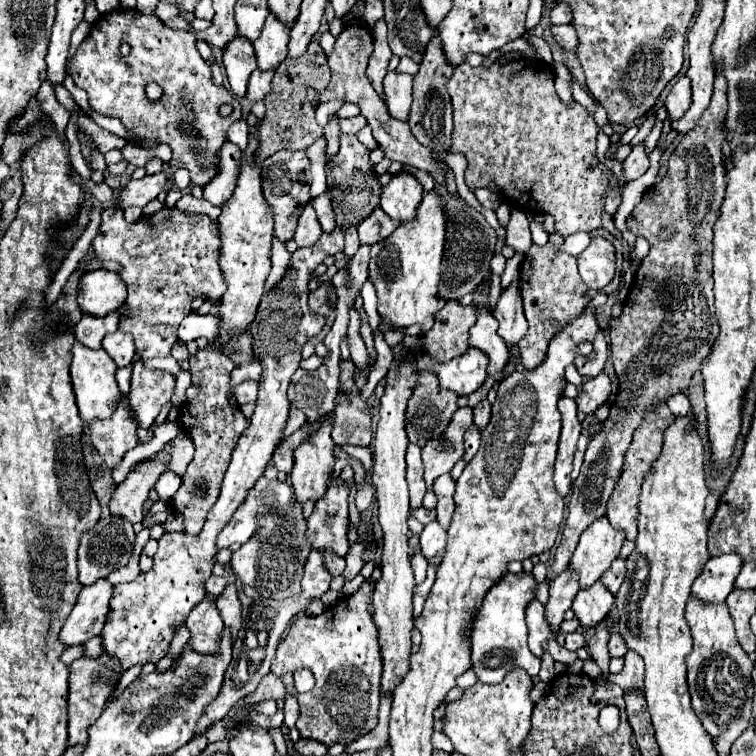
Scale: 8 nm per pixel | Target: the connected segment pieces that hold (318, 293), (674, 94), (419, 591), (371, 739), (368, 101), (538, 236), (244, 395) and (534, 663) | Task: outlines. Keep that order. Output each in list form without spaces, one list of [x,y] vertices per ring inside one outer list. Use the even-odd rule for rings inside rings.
[[[330,282],[322,284],[322,286],[316,288],[314,292],[310,292],[310,296],[308,296],[308,306],[310,306],[310,310],[312,310],[314,314],[320,314],[320,316],[326,318],[326,328],[324,328],[324,330],[328,330],[328,328],[332,326],[332,322],[334,322],[334,310],[328,306],[328,300],[326,300],[328,286],[330,286]]]
[[[678,78],[678,82],[674,84],[674,88],[670,90],[668,98],[666,98],[666,114],[668,120],[678,120],[684,116],[684,112],[690,108],[692,104],[692,88],[690,88],[690,80],[688,78]]]
[[[428,566],[428,576],[426,576],[426,580],[414,588],[414,610],[412,610],[412,612],[414,612],[414,618],[420,616],[422,604],[424,604],[430,588],[432,588],[432,584],[434,584],[434,578],[436,578],[436,566]]]
[[[380,694],[380,712],[378,712],[378,726],[368,732],[366,736],[362,736],[360,740],[356,740],[354,744],[346,746],[346,754],[354,754],[354,752],[366,752],[366,750],[380,750],[384,746],[388,746],[388,718],[390,718],[390,702],[392,702],[392,694]]]
[[[348,26],[344,28],[344,32],[338,36],[332,54],[328,56],[328,66],[332,70],[332,78],[326,86],[326,90],[320,94],[320,102],[328,102],[334,98],[340,98],[344,102],[354,102],[360,106],[362,116],[368,120],[368,126],[374,132],[374,138],[378,142],[378,146],[384,150],[384,158],[388,160],[396,160],[404,166],[414,166],[420,170],[436,170],[436,162],[430,158],[428,148],[424,148],[410,132],[407,121],[399,121],[392,118],[388,114],[385,105],[378,94],[374,92],[374,88],[370,86],[368,78],[364,76],[364,70],[368,66],[368,58],[372,56],[374,50],[374,42],[372,42],[372,34],[366,26]]]
[[[538,214],[538,220],[534,220],[532,224],[530,224],[530,228],[532,228],[532,242],[536,244],[536,246],[546,246],[548,244],[548,234],[544,232],[544,228],[542,228],[542,214]]]
[[[246,380],[234,388],[234,398],[238,404],[256,402],[256,394],[258,394],[258,384],[254,380]]]
[[[506,574],[502,576],[484,596],[484,604],[478,610],[478,616],[472,622],[470,650],[472,650],[472,670],[476,672],[478,682],[498,684],[508,668],[524,668],[531,677],[538,674],[541,661],[528,650],[528,628],[526,628],[526,606],[532,600],[536,580],[532,574]]]

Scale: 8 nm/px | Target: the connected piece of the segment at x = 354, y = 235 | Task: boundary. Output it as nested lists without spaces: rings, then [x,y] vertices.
[[[352,225],[348,226],[348,232],[344,232],[344,236],[346,236],[346,246],[344,246],[344,256],[346,256],[346,260],[350,262],[352,260],[352,256],[354,256],[354,252],[358,250],[358,246],[360,246],[360,242],[358,242],[358,232],[357,226]]]

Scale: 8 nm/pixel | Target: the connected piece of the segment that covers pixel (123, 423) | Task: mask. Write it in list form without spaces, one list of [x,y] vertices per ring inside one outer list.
[[[120,396],[110,418],[94,420],[88,424],[88,428],[92,444],[96,446],[108,468],[114,468],[128,450],[138,446],[136,424],[130,418],[130,408],[124,402],[124,396]]]

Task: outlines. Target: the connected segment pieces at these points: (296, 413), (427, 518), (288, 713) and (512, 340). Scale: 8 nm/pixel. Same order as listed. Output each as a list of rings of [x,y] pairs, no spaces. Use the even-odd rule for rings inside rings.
[[[290,406],[290,414],[288,414],[288,422],[286,422],[286,426],[284,426],[284,438],[286,436],[290,436],[292,432],[296,432],[298,428],[302,428],[306,424],[306,416],[304,416],[304,412],[300,412],[298,408],[292,408]]]
[[[420,506],[420,508],[414,508],[414,510],[410,510],[410,516],[412,518],[416,518],[420,524],[430,524],[434,518],[436,518],[436,512],[434,510],[428,510],[428,508],[424,508],[424,506]]]
[[[286,694],[286,704],[284,704],[284,724],[288,728],[294,728],[294,722],[298,720],[298,702],[292,694]]]
[[[512,282],[512,286],[500,294],[500,300],[492,314],[500,322],[498,334],[504,338],[506,346],[508,348],[516,346],[528,330],[528,322],[526,322],[524,310],[522,310],[518,282]]]

